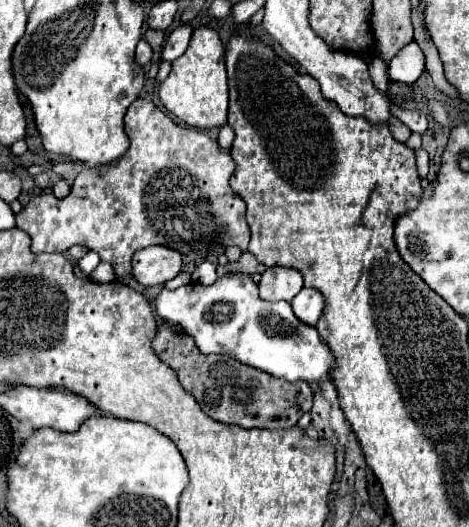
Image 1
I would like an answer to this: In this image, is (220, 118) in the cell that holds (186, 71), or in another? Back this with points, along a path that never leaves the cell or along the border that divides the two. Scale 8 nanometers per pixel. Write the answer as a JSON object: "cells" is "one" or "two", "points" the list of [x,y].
{"cells":"one","points":[[184,91],[202,121]]}

